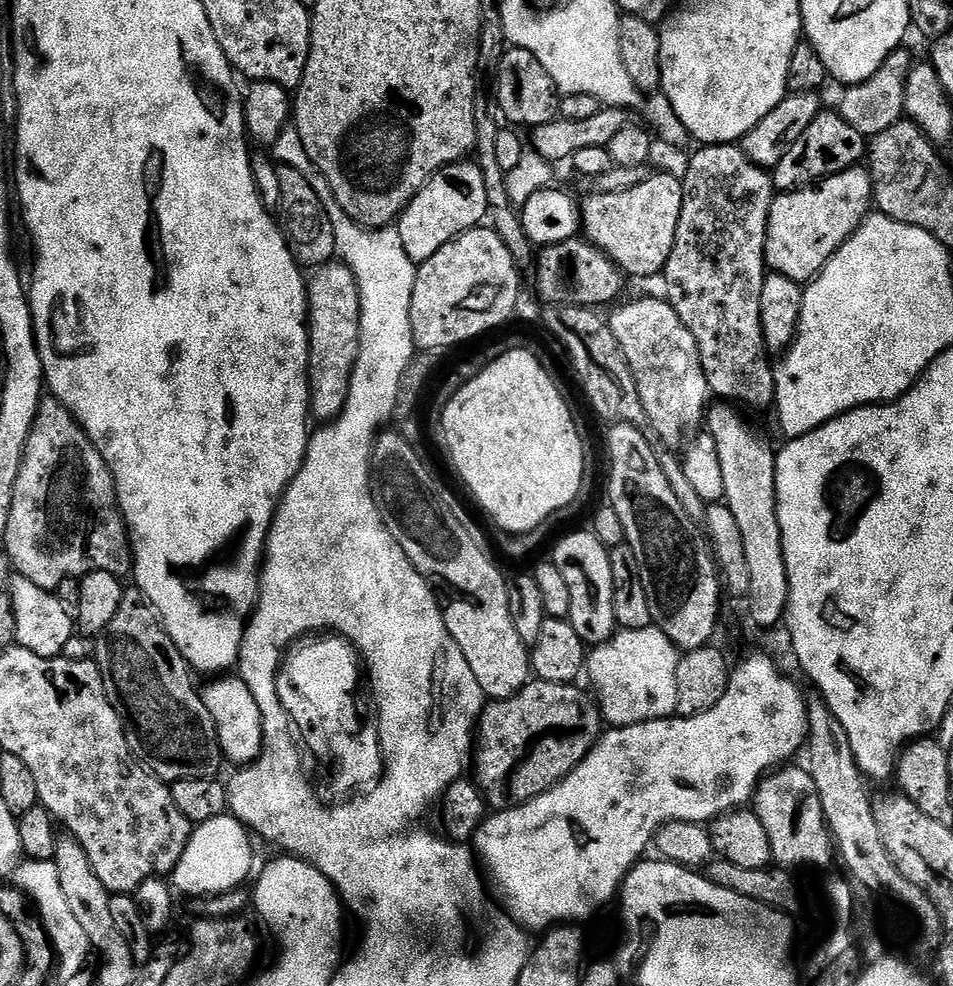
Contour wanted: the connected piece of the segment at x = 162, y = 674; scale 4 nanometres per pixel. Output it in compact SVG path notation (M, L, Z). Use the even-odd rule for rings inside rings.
M128 590L125 591L124 601L118 606L118 610L114 613L114 618L110 618L110 626L106 626L106 630L101 632L99 636L95 637L94 644L96 644L96 656L94 655L94 662L100 671L102 678L102 686L106 690L106 698L110 702L110 706L114 706L114 710L118 714L118 718L122 722L125 733L133 734L133 744L131 745L132 754L143 767L147 768L149 772L158 780L165 782L175 782L177 780L185 780L186 778L206 778L207 780L217 779L221 774L220 764L222 765L222 753L220 750L220 743L216 737L216 727L210 718L210 714L204 705L203 695L198 691L198 684L194 679L194 673L188 667L187 662L182 658L182 654L178 650L178 646L174 646L174 642L170 638L170 634L165 630L164 625L155 611L142 599L139 591Z

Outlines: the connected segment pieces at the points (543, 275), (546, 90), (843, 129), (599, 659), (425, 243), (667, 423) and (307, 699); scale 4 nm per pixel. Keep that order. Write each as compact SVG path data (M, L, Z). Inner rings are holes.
M573 238L561 244L549 244L539 249L534 260L536 288L548 304L578 304L581 308L595 309L596 304L608 304L621 299L626 277L616 263L602 250L584 238Z
M509 47L505 51L496 71L496 105L500 107L501 117L509 125L520 130L531 130L557 119L560 97L561 93L557 92L550 74L546 74L542 62L538 62L530 50Z
M821 110L818 118L806 126L802 138L790 146L786 158L778 162L778 166L771 169L773 189L777 193L794 192L798 188L819 185L821 180L844 172L848 168L857 167L866 156L866 137L858 134L854 126L850 126L841 118L839 111Z
M655 626L617 631L609 643L593 647L586 660L586 676L596 687L595 699L601 717L617 728L675 717L680 657L681 653L666 638L664 631Z
M468 158L457 164L448 164L428 178L401 212L398 227L402 246L406 246L406 254L417 266L425 264L434 258L434 254L438 254L438 250L442 250L442 246L446 246L446 242L471 228L481 227L487 214L486 182L482 179L480 167Z
M667 299L632 300L629 304L623 304L619 305L621 308L613 316L607 317L607 322L614 338L618 338L618 346L622 350L622 354L630 366L630 374L638 386L638 398L642 398L642 410L646 410L648 424L660 435L664 446L676 446L672 444L680 443L683 445L689 433L701 427L706 416L706 409L710 404L706 374L702 370L694 334L690 334L690 330L686 330L682 318L678 318L678 314Z
M316 634L308 639L287 653L276 685L280 705L289 721L299 729L308 728L308 720L312 720L312 732L316 732L316 712L356 712L352 696L356 696L356 675L362 671L362 660L355 647L339 635ZM308 712L312 712L312 716L308 716Z

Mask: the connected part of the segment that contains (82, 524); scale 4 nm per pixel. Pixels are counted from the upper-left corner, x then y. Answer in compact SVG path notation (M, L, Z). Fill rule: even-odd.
M55 398L41 399L34 422L30 426L30 434L26 438L26 446L24 447L24 457L20 462L18 478L14 482L10 518L6 526L6 534L2 537L2 544L4 544L5 548L3 548L3 551L6 553L8 559L12 561L12 567L19 575L25 576L30 582L34 582L34 586L42 586L49 590L56 589L63 580L83 578L89 572L109 572L110 574L124 578L132 571L132 550L128 539L128 525L125 524L124 517L120 515L120 510L116 502L114 478L110 474L110 470L106 466L102 454L98 454L94 442L90 442L90 438L84 433L82 425L70 414L70 410L65 404Z

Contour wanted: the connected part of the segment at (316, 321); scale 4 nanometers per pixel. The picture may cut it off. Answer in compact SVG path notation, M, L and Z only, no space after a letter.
M343 262L321 264L311 273L308 289L308 398L317 421L335 420L344 408L360 345L360 291Z

